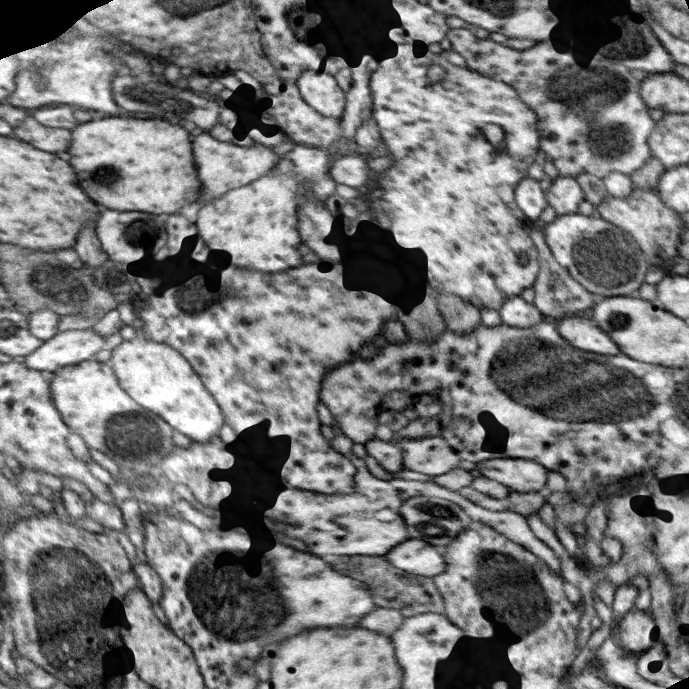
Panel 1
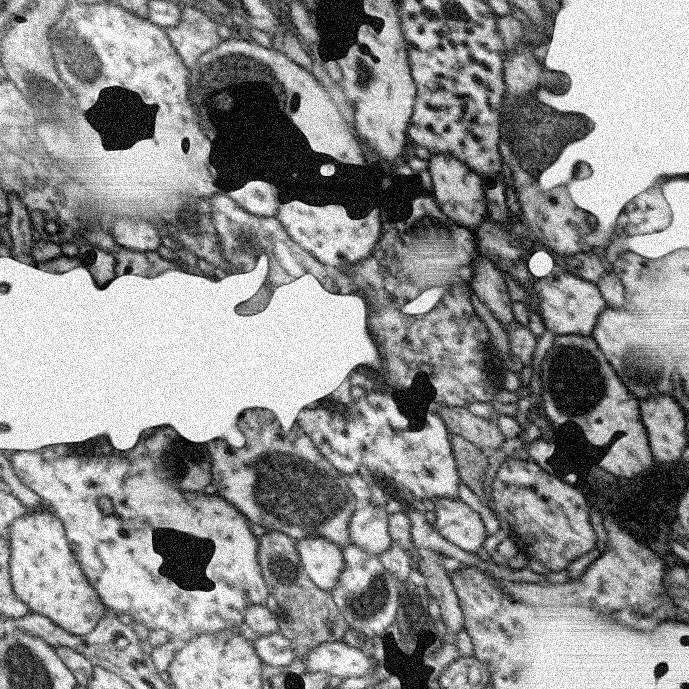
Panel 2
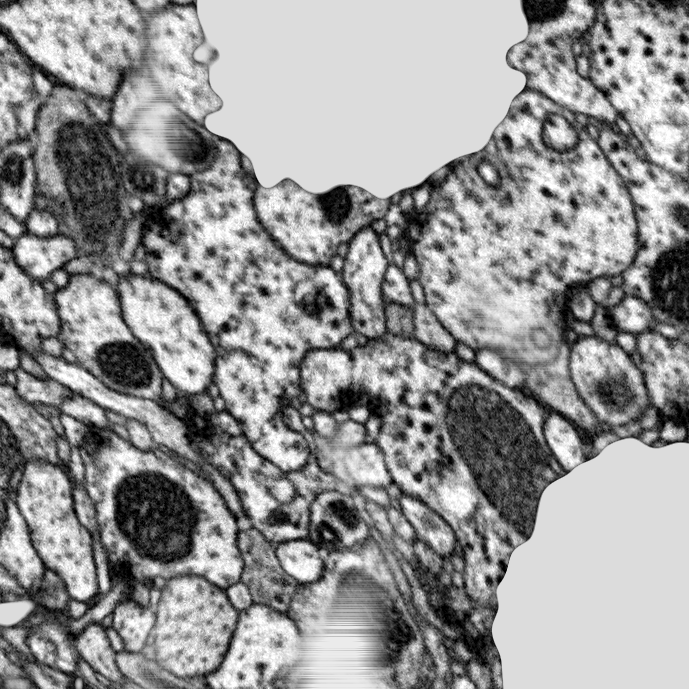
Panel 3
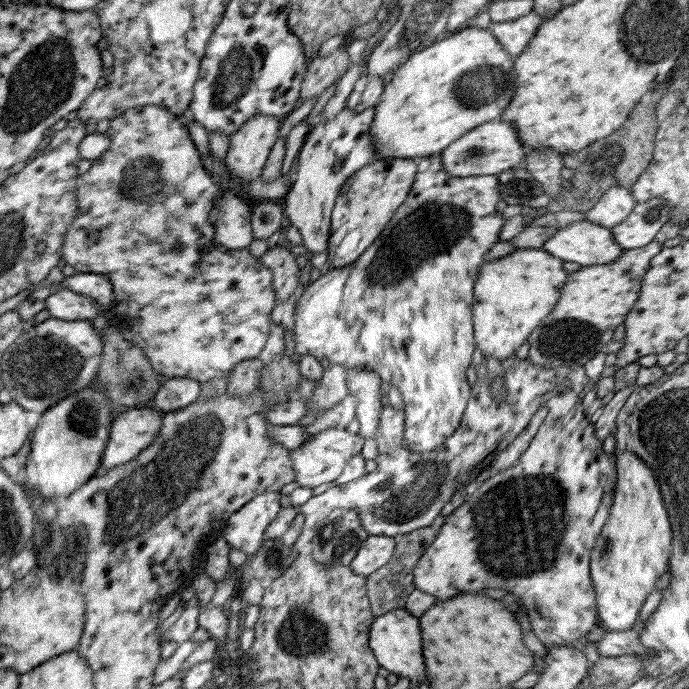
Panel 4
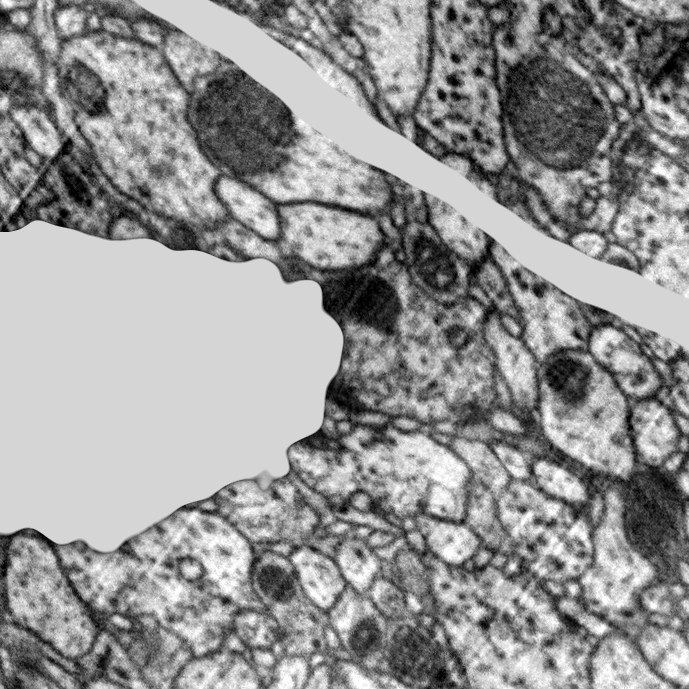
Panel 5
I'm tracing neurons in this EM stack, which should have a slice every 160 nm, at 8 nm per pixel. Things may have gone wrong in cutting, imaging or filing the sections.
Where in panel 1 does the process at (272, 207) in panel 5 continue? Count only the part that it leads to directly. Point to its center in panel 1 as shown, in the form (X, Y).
(129, 238)

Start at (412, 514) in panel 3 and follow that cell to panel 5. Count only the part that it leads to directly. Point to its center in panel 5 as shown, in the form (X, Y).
(454, 543)

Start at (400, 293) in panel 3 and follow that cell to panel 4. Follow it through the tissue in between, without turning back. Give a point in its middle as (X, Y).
(406, 303)

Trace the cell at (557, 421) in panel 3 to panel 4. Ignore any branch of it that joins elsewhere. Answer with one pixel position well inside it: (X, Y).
(133, 429)

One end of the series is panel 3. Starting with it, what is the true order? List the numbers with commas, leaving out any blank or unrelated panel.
3, 1, 4, 2, 5

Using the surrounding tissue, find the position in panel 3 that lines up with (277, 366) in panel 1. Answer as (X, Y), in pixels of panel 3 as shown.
(282, 338)

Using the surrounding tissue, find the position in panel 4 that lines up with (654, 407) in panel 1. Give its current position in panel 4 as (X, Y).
(103, 542)

